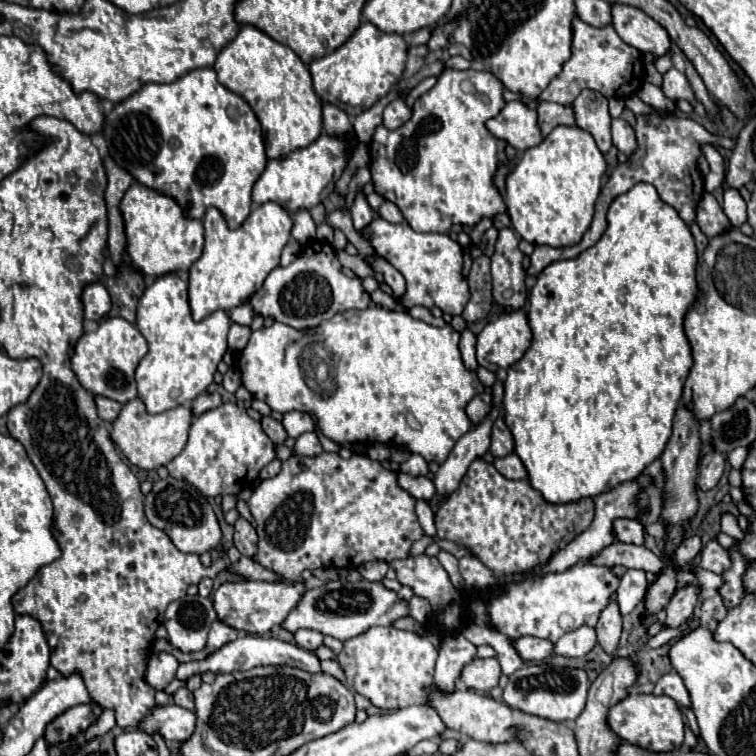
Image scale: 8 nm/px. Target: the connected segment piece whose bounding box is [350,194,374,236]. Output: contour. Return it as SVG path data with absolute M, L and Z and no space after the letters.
M358 194L356 196L356 200L354 200L354 204L352 204L352 220L354 220L354 228L358 230L358 234L360 236L364 236L362 232L364 232L364 228L368 228L370 226L370 222L374 220L374 212L372 212L372 208L368 206L368 202L366 202L366 198L362 196L362 194Z

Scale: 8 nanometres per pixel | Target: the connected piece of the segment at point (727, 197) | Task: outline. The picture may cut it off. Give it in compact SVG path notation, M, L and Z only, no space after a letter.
M730 188L724 190L724 204L722 204L722 208L724 208L724 214L728 216L730 224L740 226L742 222L746 222L746 202L742 200L738 190L730 190Z

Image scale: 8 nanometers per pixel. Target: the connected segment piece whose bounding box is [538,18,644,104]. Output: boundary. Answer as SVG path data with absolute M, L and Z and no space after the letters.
M580 18L574 20L574 40L572 40L572 56L562 68L558 76L554 76L548 84L548 88L538 96L538 100L558 102L558 104L572 104L574 98L590 88L600 92L606 98L628 98L642 86L642 72L644 62L642 54L628 46L612 26L606 28L594 28Z

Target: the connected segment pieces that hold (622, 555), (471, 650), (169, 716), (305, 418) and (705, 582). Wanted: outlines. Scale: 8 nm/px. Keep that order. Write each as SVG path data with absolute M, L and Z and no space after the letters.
M624 542L610 544L606 550L602 550L602 554L598 554L598 558L594 558L594 564L600 564L600 566L622 564L626 568L638 568L654 574L658 574L662 568L662 560L646 546L634 546Z
M460 632L458 634L448 634L438 650L438 660L436 660L436 674L434 674L434 684L438 690L450 692L454 690L454 680L462 672L462 666L466 662L472 662L476 656L476 646L468 642Z
M176 704L154 706L140 722L138 730L146 734L160 734L164 740L184 742L194 732L194 712Z
M292 411L284 414L284 428L288 436L296 439L305 432L314 431L315 424L312 424L312 418L308 413Z
M694 568L694 572L698 574L696 584L702 586L702 588L714 588L714 590L718 590L724 584L724 578L718 576L718 574L714 574L714 572L708 572L708 570L702 570L702 568Z

